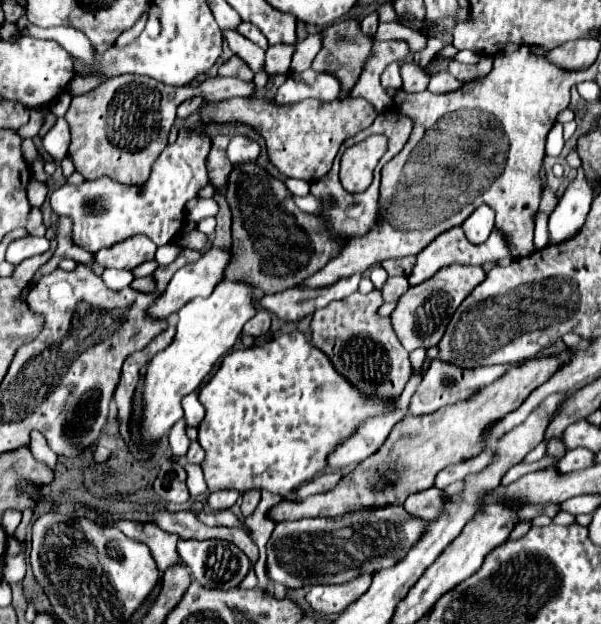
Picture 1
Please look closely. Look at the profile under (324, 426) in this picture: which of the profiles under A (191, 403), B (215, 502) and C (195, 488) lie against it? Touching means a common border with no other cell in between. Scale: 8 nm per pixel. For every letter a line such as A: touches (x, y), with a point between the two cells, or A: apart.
A: touches (203, 408)
B: touches (227, 489)
C: touches (203, 477)

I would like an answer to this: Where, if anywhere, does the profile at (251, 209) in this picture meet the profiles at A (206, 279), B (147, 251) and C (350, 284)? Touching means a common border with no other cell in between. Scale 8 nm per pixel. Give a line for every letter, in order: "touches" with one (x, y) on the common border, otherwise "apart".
A: touches (226, 264)
B: apart
C: touches (279, 291)

